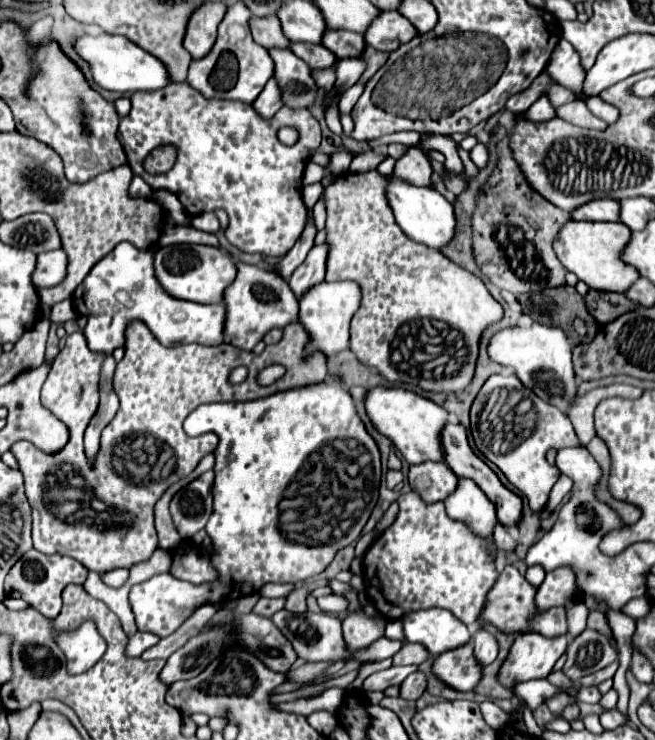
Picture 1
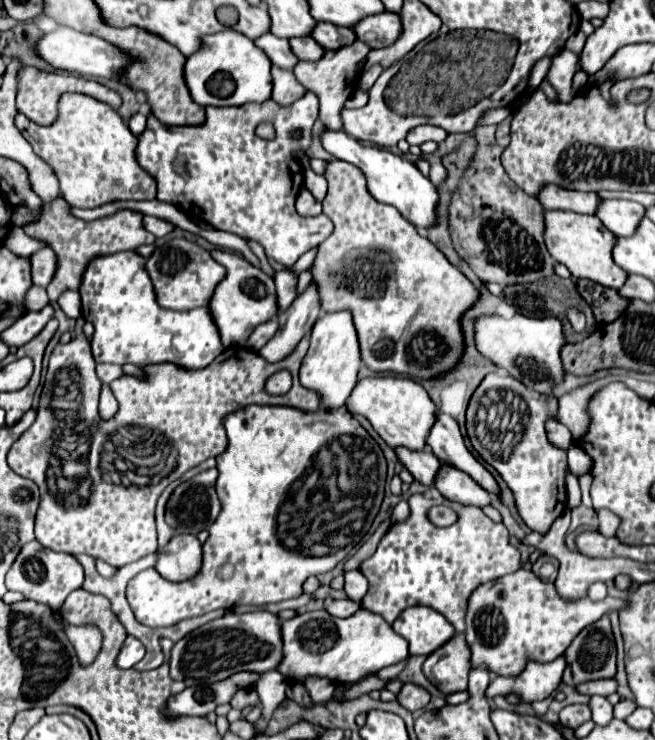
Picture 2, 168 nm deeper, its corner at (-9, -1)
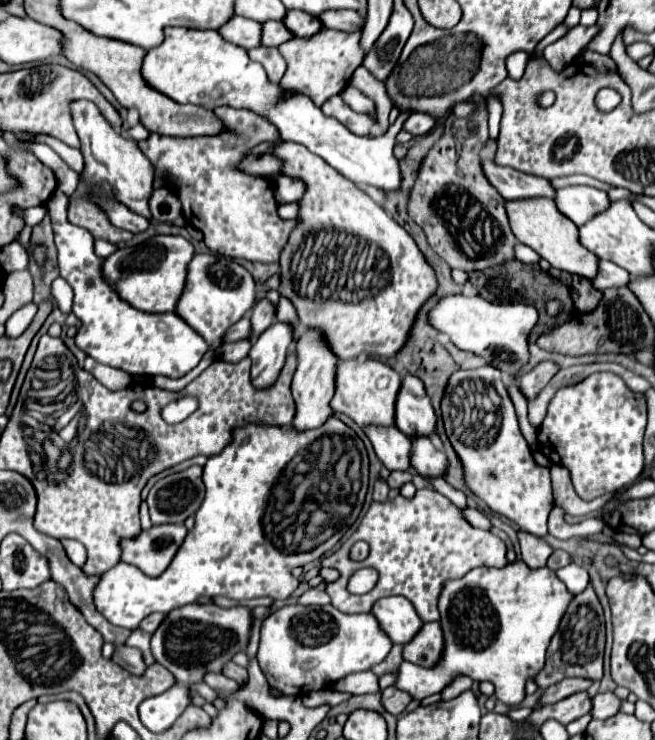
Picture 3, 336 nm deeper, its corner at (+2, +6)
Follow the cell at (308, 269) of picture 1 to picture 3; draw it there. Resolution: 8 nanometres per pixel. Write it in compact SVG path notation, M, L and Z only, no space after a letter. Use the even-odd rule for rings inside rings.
M274 323L254 341L248 355L252 359L250 381L256 389L266 389L272 387L272 383L276 383L284 367L290 343L292 329L286 323Z

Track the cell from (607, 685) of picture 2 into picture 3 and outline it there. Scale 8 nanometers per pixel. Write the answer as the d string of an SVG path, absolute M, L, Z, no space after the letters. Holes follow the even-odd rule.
M562 679L560 683L548 687L542 697L540 697L540 705L546 705L546 703L556 703L572 693L578 693L578 691L586 691L588 687L592 685L592 681L588 679Z

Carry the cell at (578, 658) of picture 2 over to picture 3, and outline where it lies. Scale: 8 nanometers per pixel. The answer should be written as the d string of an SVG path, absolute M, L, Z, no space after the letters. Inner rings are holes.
M592 583L578 595L572 597L558 631L554 633L548 653L546 653L546 665L544 669L534 677L534 683L538 689L546 689L554 683L558 683L564 677L584 677L590 681L602 679L602 657L604 657L604 613L602 605L592 589Z

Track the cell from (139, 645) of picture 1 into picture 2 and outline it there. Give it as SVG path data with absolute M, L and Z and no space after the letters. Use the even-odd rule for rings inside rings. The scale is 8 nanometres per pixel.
M127 636L125 644L123 644L123 648L121 648L117 666L119 666L119 668L133 668L143 656L145 656L145 648L143 648L141 640L137 640L135 636Z

